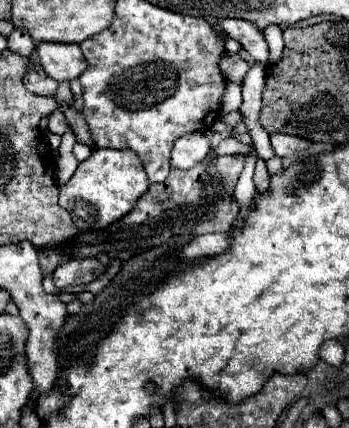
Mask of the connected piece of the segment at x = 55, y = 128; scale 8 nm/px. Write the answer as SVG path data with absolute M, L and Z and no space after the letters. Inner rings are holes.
M57 108L53 110L49 116L47 116L47 130L53 132L53 134L63 134L67 130L67 120L65 120L65 114Z

